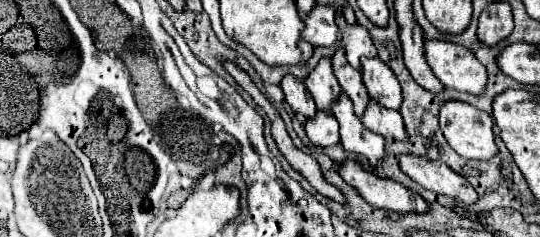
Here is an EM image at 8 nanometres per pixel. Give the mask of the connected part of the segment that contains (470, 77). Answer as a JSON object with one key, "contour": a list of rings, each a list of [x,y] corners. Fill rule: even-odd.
{"contour":[[[425,41],[425,57],[435,77],[449,89],[479,95],[487,87],[487,69],[461,45]]]}

